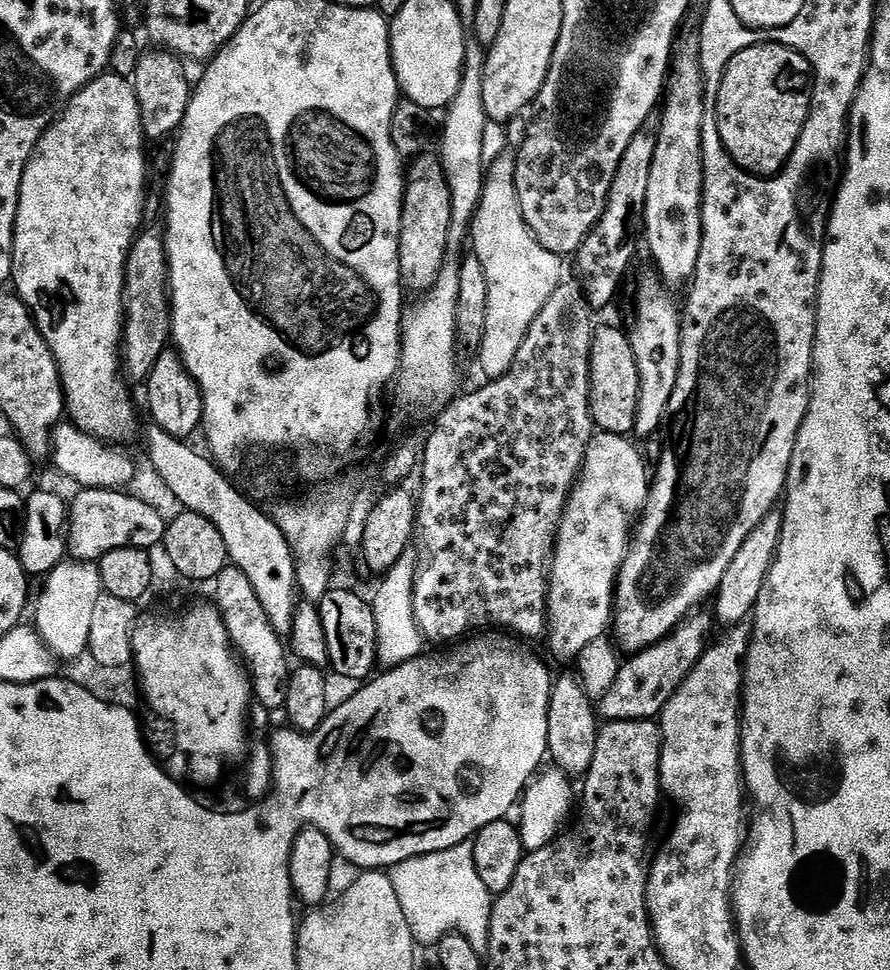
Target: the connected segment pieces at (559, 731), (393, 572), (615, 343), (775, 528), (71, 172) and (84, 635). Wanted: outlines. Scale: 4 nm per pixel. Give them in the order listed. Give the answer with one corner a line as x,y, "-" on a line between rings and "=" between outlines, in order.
564,676
552,685
552,692
548,695
548,756
553,760
555,767
568,778
583,777
588,771
590,762
594,762
594,746
598,731
597,709
594,701
584,692
583,685
577,679
=
406,554
388,572
383,573
380,589
376,597
371,597
372,613
378,626
378,650
376,659
385,669
397,668
400,664
410,662
414,657
421,655
422,646
426,641
420,635
420,627
414,618
414,602
412,588
416,585
418,560
415,555
=
604,324
592,334
592,345
588,354
588,406
592,412
592,423
599,431
628,436
636,426
636,410
640,383
638,366
634,362
628,332
=
779,511
769,512
768,517
754,530
750,530
746,542
742,542
738,554
734,554
730,566
726,566
726,574
722,574
722,582
718,582
714,593
716,600
716,618
715,623
721,624
721,629
727,630
735,628
738,624
743,624
751,617
752,611
756,609
758,594
764,589
764,584
770,574
770,566
776,557
776,546
780,541
780,522
782,516
=
111,74
97,76
77,96
67,101
56,123
49,126
40,137
36,152
29,158
26,170
22,174
22,186
18,198
11,279
11,283
16,284
15,295
19,296
28,307
36,329
40,331
46,346
50,346
54,354
56,364
60,368
60,385
64,388
64,403
71,423
88,436
103,442
128,440
136,432
136,408
132,405
132,396
124,385
125,377
122,375
122,337
124,335
124,271
128,261
128,251
132,249
132,243
136,241
145,223
143,222
144,179
148,176
148,168
144,165
144,144
146,145
146,137
140,121
140,107
131,83
125,77
123,80
122,77
111,76
=
61,561
54,571
48,573
43,584
34,614
36,631
57,659
72,660
84,656
88,649
93,611
104,593
99,565
95,561

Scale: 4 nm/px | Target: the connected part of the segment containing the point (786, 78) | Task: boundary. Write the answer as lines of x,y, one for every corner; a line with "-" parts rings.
755,44
739,51
724,71
716,95
716,125
728,156
737,166
754,176
774,176
784,168
805,123
814,95
814,69
800,52
780,44

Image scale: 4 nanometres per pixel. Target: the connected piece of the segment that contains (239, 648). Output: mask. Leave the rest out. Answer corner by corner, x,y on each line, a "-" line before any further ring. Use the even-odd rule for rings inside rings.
229,566
219,572
214,581
216,600
214,606
220,612
233,649
250,673
250,683
255,703
264,708
283,709
287,698
288,679
290,677
290,652
282,636
276,632
266,616
265,607
258,600
253,583
242,570

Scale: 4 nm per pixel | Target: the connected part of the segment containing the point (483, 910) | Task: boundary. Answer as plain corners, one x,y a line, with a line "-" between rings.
463,840
458,846
450,846
450,850
422,854
395,864
390,877
417,945
436,946
443,936
455,934
466,938
476,952
487,953
494,896
478,876
472,840

